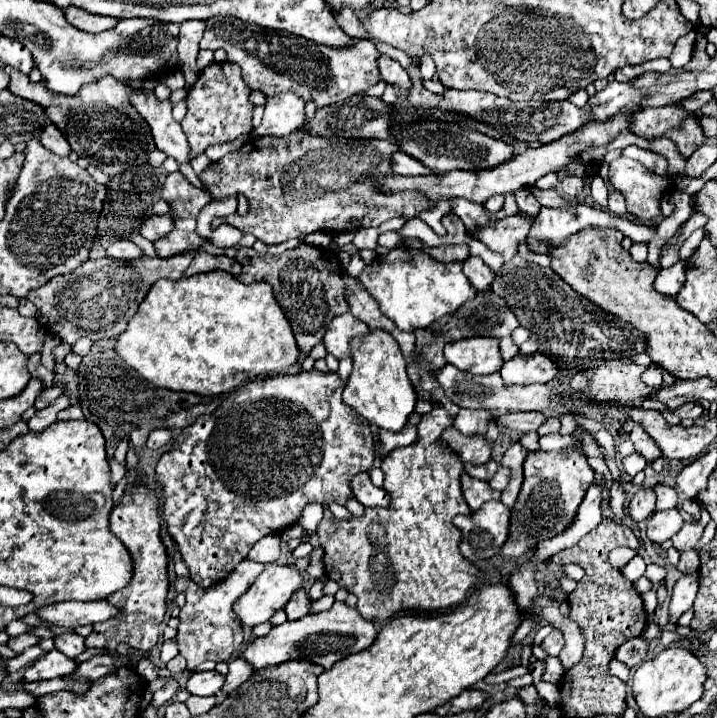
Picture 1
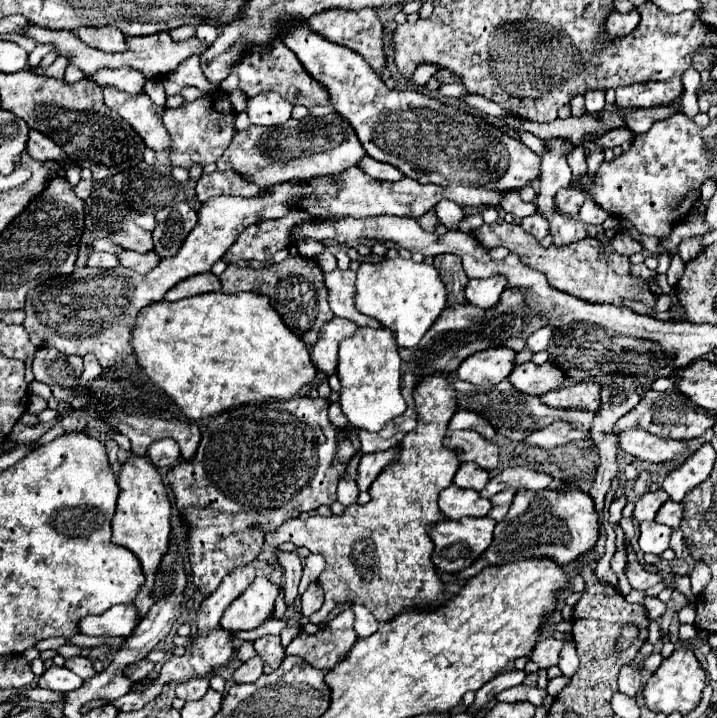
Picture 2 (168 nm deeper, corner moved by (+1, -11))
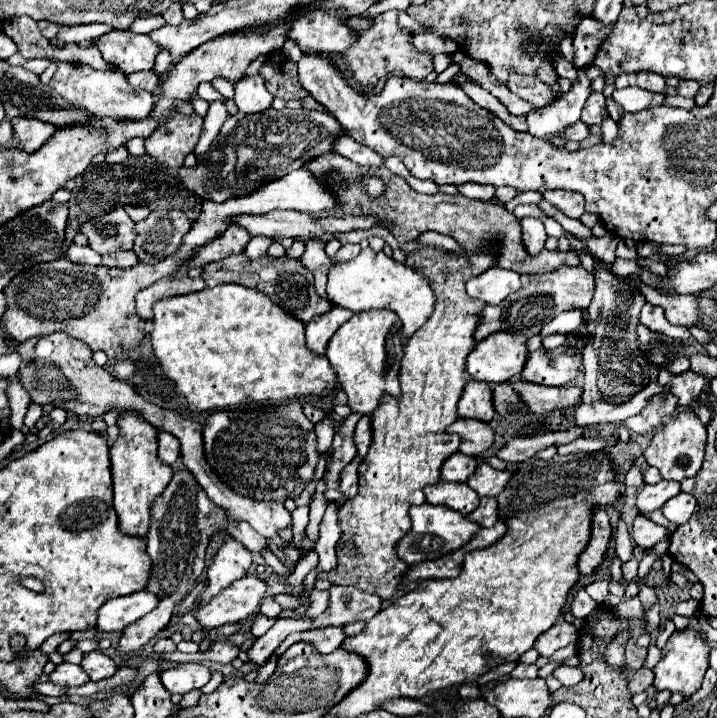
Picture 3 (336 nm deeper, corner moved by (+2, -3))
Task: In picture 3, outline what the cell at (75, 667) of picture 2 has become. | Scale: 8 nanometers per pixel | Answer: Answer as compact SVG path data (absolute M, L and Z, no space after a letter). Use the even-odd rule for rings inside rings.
M93 650L89 654L83 656L81 660L81 668L89 674L91 680L103 680L103 678L111 678L117 672L117 664L113 658L109 658L107 654Z

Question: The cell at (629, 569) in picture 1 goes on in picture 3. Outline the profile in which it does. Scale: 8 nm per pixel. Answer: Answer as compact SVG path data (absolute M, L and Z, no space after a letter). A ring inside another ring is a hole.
M633 596L633 598L627 598L627 600L621 600L621 602L617 604L615 612L617 612L617 616L623 616L623 618L645 618L639 596Z

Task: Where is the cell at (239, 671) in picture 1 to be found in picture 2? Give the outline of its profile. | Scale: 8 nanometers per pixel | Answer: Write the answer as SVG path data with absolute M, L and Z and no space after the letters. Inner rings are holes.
M256 654L254 658L250 658L248 662L244 662L236 672L234 672L234 682L256 682L262 674L264 668L264 660Z

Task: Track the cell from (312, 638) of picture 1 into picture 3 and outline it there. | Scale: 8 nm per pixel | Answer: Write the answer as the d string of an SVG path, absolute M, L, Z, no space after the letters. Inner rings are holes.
M325 626L325 628L311 628L299 634L291 634L283 640L283 650L295 642L309 642L315 646L317 652L321 654L329 654L333 650L337 650L341 646L341 642L345 640L345 632L339 626Z

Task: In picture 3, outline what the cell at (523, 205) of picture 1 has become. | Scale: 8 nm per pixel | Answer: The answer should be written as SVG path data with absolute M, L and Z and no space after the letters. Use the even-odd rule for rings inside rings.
M523 218L521 228L523 228L523 244L525 244L527 252L539 254L543 250L545 238L547 238L543 222L539 218Z

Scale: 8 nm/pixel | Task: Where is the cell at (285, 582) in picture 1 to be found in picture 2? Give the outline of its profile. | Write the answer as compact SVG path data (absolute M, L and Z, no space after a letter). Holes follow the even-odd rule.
M256 578L222 614L220 626L224 630L252 630L262 624L274 610L274 600L278 596L278 586L268 578Z

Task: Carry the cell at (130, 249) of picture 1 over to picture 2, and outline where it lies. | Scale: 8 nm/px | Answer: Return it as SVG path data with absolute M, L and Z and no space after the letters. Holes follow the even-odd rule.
M92 252L88 262L88 266L94 266L94 268L116 268L120 262L114 254L108 254L108 252Z

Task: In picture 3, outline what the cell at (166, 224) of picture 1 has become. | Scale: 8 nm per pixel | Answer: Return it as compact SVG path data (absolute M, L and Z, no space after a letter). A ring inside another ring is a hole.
M115 208L105 216L91 218L81 226L81 232L89 238L89 246L101 254L131 250L135 242L135 222L123 208Z

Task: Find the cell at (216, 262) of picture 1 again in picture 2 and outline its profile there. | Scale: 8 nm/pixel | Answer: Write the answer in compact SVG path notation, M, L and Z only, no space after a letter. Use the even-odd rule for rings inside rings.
M204 272L200 276L190 276L188 280L178 282L172 290L166 292L164 300L174 302L174 300L206 294L206 292L218 292L218 290L220 290L220 280L212 272Z

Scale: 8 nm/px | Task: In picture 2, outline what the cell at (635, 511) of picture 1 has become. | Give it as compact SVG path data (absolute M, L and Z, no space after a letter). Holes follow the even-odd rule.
M656 490L656 492L646 492L642 498L636 500L636 508L634 508L634 518L638 522L642 520L654 520L658 508L668 500L668 494L664 490Z

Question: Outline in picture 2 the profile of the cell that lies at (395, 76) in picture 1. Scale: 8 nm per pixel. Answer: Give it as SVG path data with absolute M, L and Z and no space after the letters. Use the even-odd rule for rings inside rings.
M364 8L358 12L348 12L348 10L328 10L322 12L320 16L312 16L312 20L308 20L308 28L316 34L320 34L322 38L346 46L350 50L354 50L356 54L360 54L374 70L384 70L386 68L386 60L382 54L384 48L384 32L382 32L382 24L374 12L374 8Z

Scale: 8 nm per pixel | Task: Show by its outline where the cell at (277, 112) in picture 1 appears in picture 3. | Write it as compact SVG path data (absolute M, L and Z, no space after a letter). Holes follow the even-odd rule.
M255 74L251 78L243 78L235 84L235 104L243 114L265 112L273 104L271 92L267 92L263 84L263 76Z

